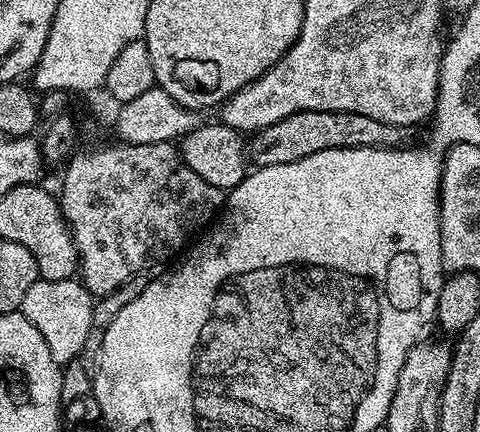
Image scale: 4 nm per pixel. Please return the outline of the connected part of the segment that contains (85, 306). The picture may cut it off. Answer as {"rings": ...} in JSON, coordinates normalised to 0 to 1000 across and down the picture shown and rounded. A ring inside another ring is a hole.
{"rings":[[[158,646],[140,650],[77,648],[54,674],[54,692],[46,692],[40,722],[50,727],[79,766],[88,766],[88,785],[96,785],[96,803],[104,803],[104,822],[129,850],[156,836],[185,806],[183,778],[196,771],[192,757],[192,711],[196,690],[179,662]]]}

